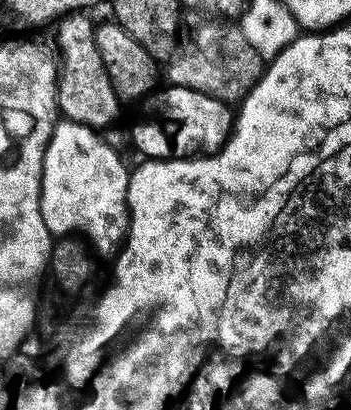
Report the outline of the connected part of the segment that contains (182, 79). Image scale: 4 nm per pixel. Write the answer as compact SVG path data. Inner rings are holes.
M225 20L209 21L213 22L203 23L194 32L193 43L181 55L178 53L168 59L168 81L174 86L182 86L183 88L191 88L195 92L203 92L207 96L217 98L220 102L226 104L240 103L251 87L260 80L263 73L263 59L259 56L259 52L255 52L255 48L251 48L251 43L247 40L247 36L243 36L240 25L230 24Z

